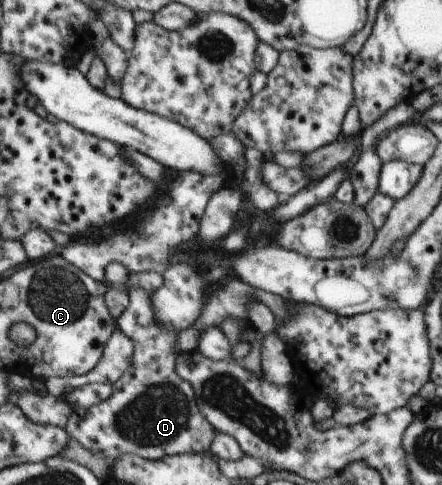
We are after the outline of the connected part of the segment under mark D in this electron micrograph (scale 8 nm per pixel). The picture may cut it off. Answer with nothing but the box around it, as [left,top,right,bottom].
[65,288,216,462]

